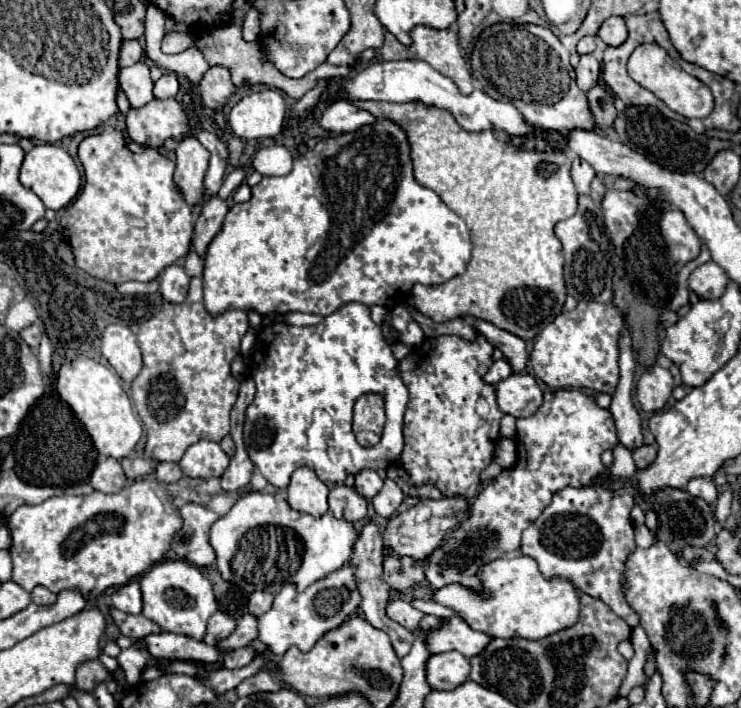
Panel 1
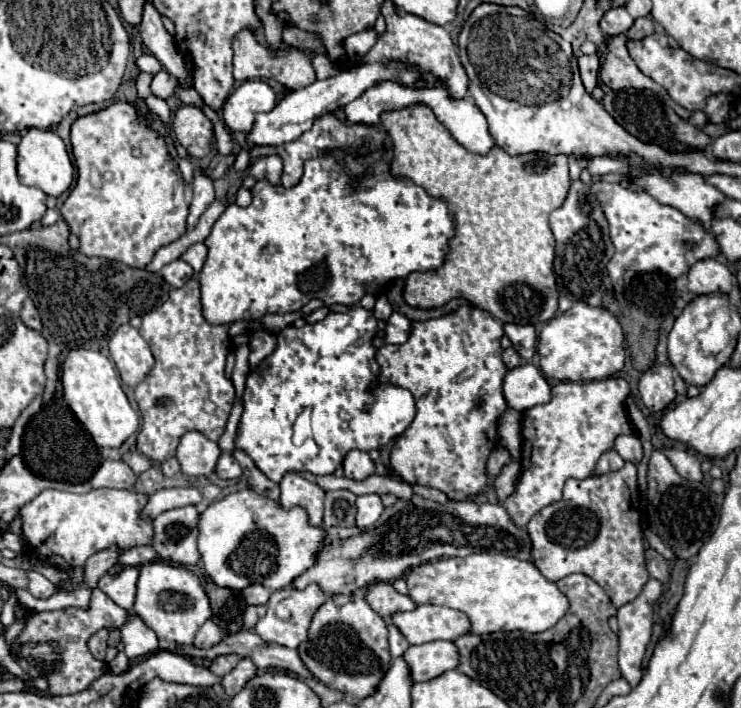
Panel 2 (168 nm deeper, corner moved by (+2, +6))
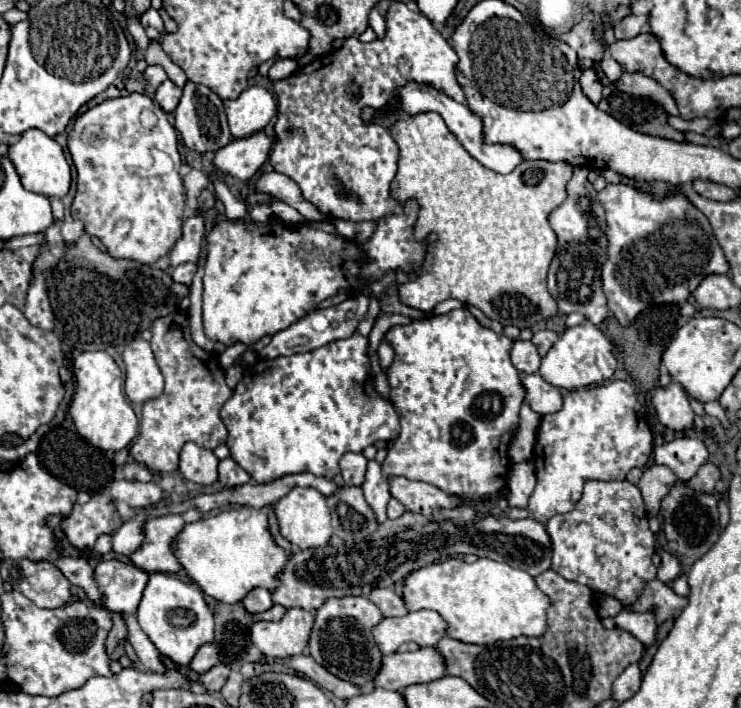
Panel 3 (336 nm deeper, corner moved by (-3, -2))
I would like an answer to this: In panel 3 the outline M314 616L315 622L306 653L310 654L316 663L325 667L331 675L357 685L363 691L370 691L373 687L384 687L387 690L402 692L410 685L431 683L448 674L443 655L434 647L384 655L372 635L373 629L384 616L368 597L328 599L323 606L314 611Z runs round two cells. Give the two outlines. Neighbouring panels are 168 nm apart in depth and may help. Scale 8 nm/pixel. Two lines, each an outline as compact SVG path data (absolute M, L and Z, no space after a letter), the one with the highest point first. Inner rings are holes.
M368 597L332 598L316 609L314 616L315 622L306 653L331 675L357 685L363 691L370 691L374 686L375 676L383 666L384 657L372 635L373 629L384 618L379 607Z
M423 647L418 651L384 655L383 666L375 676L373 687L384 687L387 690L402 692L405 687L431 683L431 681L446 677L447 674L447 665L444 663L443 655L440 655L434 647Z

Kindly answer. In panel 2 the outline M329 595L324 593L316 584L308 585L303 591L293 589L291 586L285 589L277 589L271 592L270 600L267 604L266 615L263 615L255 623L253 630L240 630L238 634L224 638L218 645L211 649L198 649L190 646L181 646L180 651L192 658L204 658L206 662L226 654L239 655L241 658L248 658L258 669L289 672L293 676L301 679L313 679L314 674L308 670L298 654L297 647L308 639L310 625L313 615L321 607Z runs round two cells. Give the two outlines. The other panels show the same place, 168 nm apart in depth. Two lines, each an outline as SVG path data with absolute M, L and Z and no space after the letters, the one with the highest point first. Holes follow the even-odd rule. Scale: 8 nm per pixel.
M316 584L308 585L303 591L293 589L291 586L277 589L271 592L266 615L258 619L253 632L259 635L265 643L277 643L283 647L297 649L304 641L307 641L313 615L328 598L329 595Z
M240 630L238 634L232 634L230 636L224 635L224 638L218 645L214 645L211 649L198 649L190 646L181 646L180 651L186 653L186 656L192 658L204 658L206 662L213 660L214 658L226 654L239 655L241 658L248 658L254 666L258 669L267 669L275 671L289 672L293 676L301 679L313 679L314 674L308 670L306 664L303 663L297 649L290 649L288 647L283 647L283 645L278 645L277 643L265 643L259 635L253 632L253 630Z

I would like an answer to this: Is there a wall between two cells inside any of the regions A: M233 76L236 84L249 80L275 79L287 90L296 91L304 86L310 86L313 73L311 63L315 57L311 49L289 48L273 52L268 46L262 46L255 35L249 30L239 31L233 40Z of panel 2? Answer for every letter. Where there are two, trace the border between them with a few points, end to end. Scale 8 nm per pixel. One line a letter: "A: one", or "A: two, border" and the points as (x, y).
A: one

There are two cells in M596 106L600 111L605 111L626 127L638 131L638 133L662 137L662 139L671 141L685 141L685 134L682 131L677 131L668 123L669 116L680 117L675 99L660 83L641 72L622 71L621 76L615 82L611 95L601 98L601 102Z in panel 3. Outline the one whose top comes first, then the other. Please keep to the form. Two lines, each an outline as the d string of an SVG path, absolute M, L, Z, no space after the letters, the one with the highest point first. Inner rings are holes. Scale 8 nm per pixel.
M622 71L613 89L628 95L651 98L651 100L656 101L658 105L663 107L663 110L667 111L670 116L680 117L677 103L675 103L671 93L660 83L650 79L647 75L643 75L641 72Z
M613 89L611 95L601 98L596 106L638 133L671 141L685 141L685 134L669 125L670 115L667 111L651 98L628 95Z

